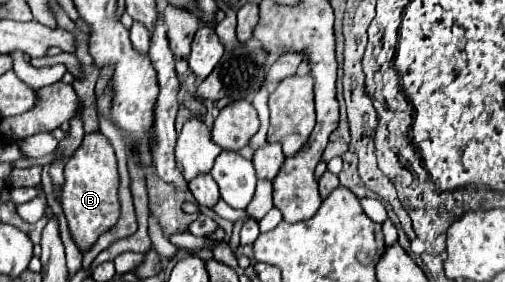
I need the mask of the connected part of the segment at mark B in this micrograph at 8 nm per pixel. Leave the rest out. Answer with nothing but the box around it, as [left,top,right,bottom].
[63,133,119,251]

